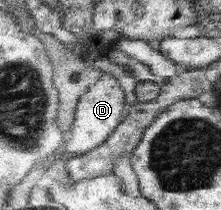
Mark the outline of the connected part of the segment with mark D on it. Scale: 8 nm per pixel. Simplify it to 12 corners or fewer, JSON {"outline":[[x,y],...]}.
{"outline":[[111,73],[81,98],[62,150],[76,157],[122,124],[125,89]]}

